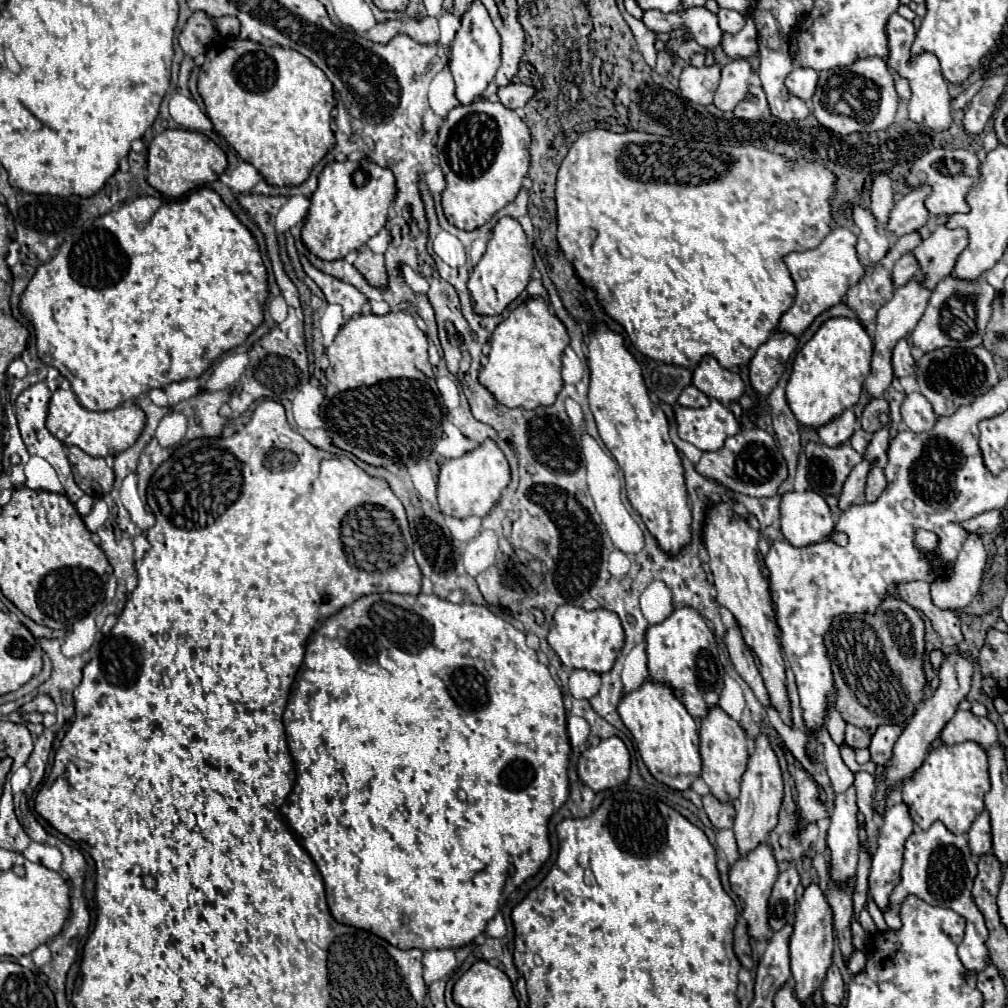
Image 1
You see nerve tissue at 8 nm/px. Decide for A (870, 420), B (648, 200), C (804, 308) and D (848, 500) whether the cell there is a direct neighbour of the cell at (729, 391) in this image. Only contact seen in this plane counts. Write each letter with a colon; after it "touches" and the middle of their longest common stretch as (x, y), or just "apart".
A: apart
B: touches (715, 359)
C: apart
D: apart

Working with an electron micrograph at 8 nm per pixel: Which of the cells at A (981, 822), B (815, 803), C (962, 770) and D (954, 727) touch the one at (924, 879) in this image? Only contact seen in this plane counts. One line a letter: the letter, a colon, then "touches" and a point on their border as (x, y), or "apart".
A: touches (970, 847)
B: apart
C: touches (945, 827)
D: apart

